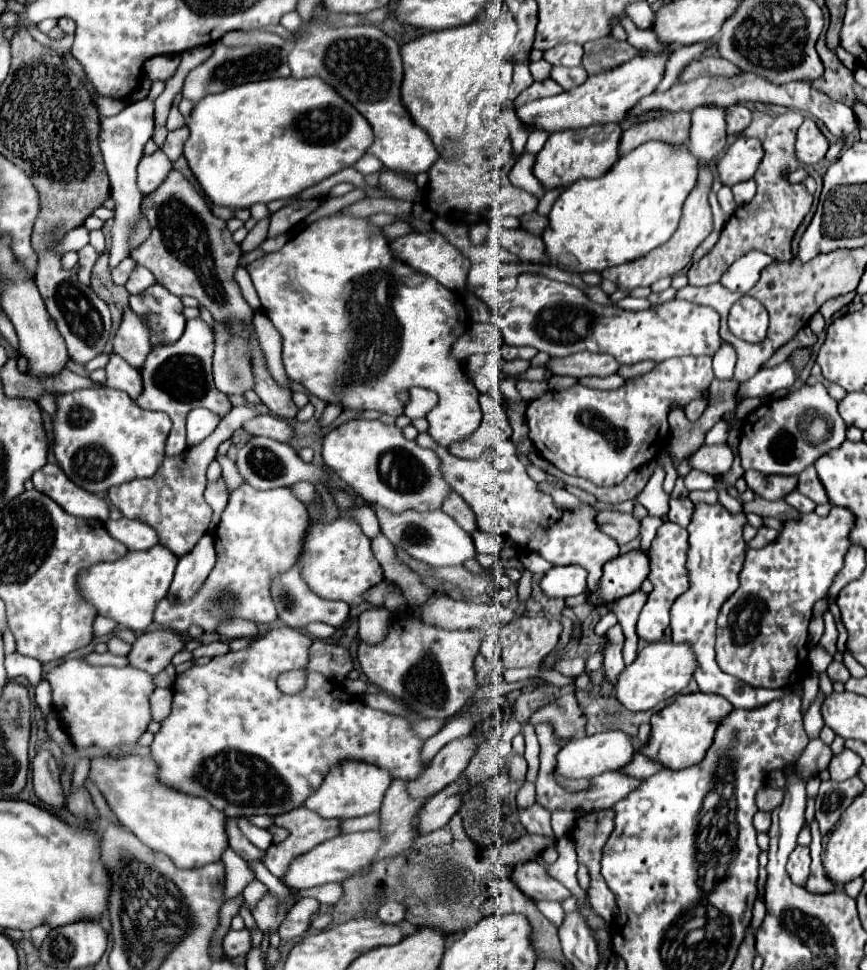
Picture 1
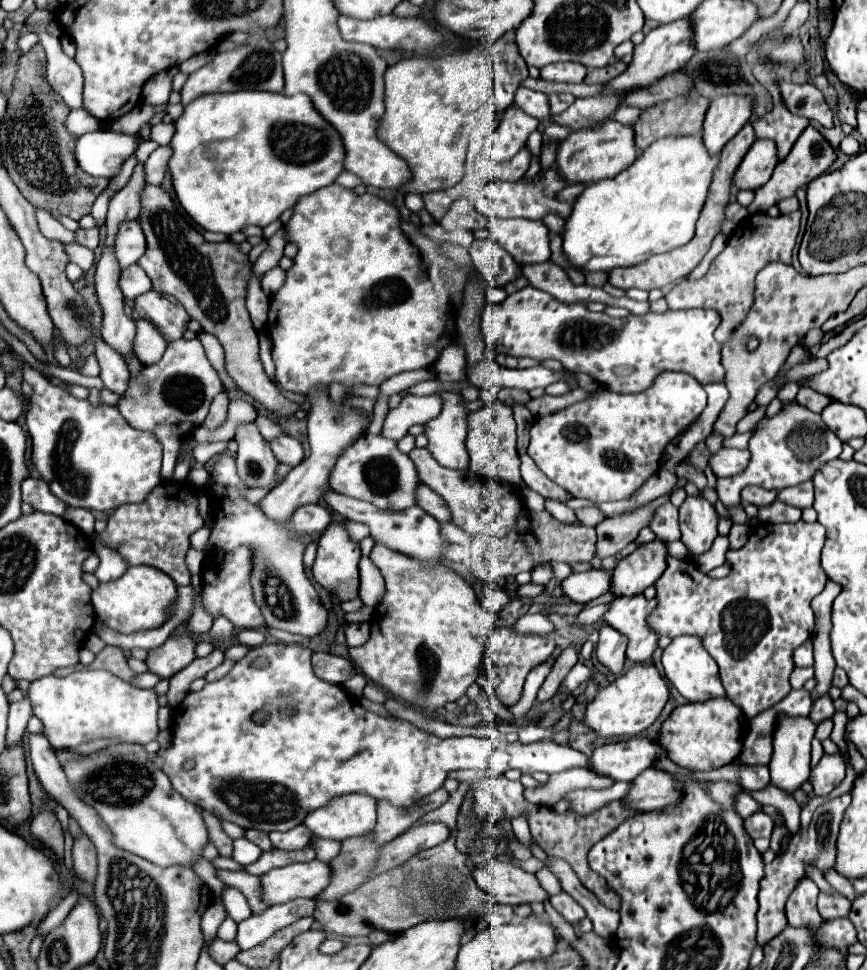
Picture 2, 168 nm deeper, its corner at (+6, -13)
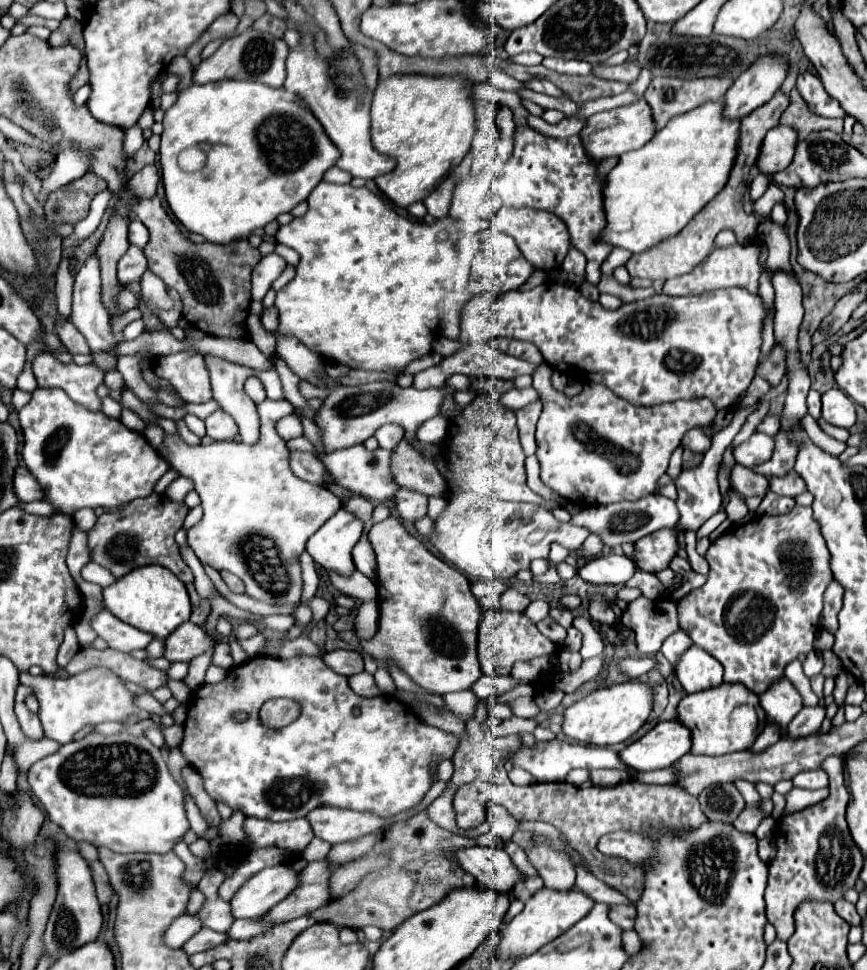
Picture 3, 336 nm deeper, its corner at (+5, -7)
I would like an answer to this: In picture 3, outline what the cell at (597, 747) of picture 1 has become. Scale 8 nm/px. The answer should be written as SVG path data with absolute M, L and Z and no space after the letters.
M678 720L658 722L642 738L620 750L622 762L636 772L672 766L690 750L690 732Z

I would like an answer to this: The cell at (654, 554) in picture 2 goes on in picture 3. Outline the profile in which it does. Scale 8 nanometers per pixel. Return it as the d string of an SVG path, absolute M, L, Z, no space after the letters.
M656 530L654 534L648 534L640 538L634 546L634 564L642 572L658 574L670 566L670 560L674 558L678 550L676 542L678 530Z

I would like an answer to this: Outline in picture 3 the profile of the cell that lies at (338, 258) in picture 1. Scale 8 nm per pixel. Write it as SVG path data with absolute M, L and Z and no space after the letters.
M320 182L314 192L308 196L308 212L300 218L294 218L290 224L280 226L276 240L280 244L286 244L294 248L300 254L300 262L296 266L296 276L290 280L282 290L276 294L276 308L280 310L280 326L276 334L280 336L294 336L298 338L306 348L316 352L318 356L344 364L354 370L374 370L374 372L398 372L404 370L412 360L418 360L432 352L432 342L438 336L440 330L440 314L438 314L438 302L452 290L454 284L454 272L458 268L458 232L452 226L452 220L446 216L438 220L436 224L422 224L422 222L410 222L408 218L400 216L388 202L384 202L382 196L370 192L368 188L354 188L350 184L340 186L332 182Z

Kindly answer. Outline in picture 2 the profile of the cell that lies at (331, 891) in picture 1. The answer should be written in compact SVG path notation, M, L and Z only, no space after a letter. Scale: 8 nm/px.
M297 898L287 904L271 906L261 914L251 914L247 920L239 922L235 942L241 946L241 950L251 950L253 946L263 944L277 930L297 922L303 916L311 916L313 908L315 908L315 900Z

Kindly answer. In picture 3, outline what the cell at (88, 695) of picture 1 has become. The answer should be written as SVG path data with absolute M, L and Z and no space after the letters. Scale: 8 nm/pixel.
M90 668L70 678L52 678L46 674L30 676L28 672L20 672L20 684L30 686L34 690L40 704L38 718L42 722L44 734L46 738L56 740L60 744L72 742L74 734L80 732L84 726L96 726L108 720L124 722L132 716L144 720L150 716L146 710L140 710L136 706L136 694L126 688L124 680L120 680L108 668Z

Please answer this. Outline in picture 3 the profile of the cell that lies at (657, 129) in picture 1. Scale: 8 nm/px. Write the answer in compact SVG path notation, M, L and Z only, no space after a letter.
M654 78L644 94L644 100L652 108L656 130L662 130L670 118L694 110L706 102L718 102L724 98L732 80L726 78Z

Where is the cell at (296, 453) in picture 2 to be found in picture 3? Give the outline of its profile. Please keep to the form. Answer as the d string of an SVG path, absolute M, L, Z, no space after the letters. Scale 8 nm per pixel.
M290 450L290 468L298 478L314 484L322 484L322 476L326 472L316 454L300 450Z

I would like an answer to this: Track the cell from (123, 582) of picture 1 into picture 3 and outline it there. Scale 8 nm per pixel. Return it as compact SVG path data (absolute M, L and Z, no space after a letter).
M158 564L140 566L130 574L118 578L114 584L104 588L104 606L122 622L150 632L164 640L174 628L190 618L190 598L186 586L166 568Z

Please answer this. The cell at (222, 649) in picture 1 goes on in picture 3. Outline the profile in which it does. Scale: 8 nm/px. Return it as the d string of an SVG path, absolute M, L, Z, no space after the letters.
M220 640L220 642L216 644L214 656L212 656L212 664L220 666L220 668L224 668L224 670L228 670L228 668L232 668L232 666L234 666L232 656L230 656L230 646L228 646L228 642Z

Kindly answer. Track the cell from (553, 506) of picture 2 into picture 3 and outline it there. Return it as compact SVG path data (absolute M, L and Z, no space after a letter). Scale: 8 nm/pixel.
M650 494L636 502L618 502L618 504L608 504L608 506L586 508L586 510L574 514L570 522L576 526L584 526L590 532L598 532L602 536L602 542L608 548L618 548L624 542L636 542L642 536L656 532L660 528L676 528L678 520L680 520L680 514L676 510L674 500L660 496L660 494Z

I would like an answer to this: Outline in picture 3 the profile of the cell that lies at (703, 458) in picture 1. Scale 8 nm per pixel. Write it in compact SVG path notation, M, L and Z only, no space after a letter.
M752 434L748 442L736 446L736 450L732 452L734 462L740 466L746 466L746 468L758 466L770 458L772 448L774 448L774 438L770 438L766 434Z

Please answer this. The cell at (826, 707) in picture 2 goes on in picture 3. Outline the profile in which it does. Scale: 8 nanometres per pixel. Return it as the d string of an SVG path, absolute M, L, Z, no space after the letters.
M816 704L816 706L806 706L804 710L798 712L798 716L794 718L794 722L790 722L788 726L788 736L790 738L804 738L808 734L814 734L822 720L824 720L824 714L826 714L826 708Z

